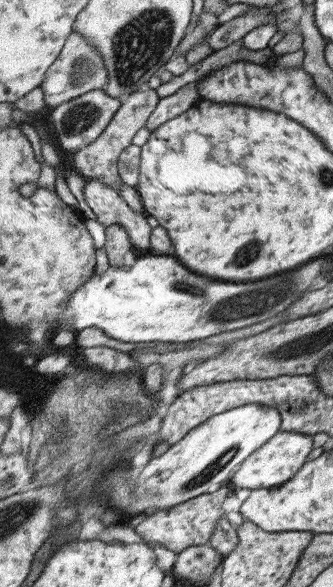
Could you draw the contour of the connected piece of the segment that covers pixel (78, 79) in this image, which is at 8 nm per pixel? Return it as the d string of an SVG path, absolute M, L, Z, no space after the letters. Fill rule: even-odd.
M72 32L57 60L47 69L45 80L41 83L44 99L50 108L80 97L92 90L102 89L108 83L108 72L103 64L102 54L81 34Z

